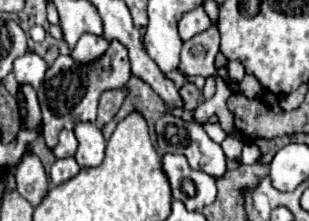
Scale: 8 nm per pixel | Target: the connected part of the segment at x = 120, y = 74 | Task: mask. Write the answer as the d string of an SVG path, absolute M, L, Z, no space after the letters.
M112 40L108 50L92 64L76 64L72 56L58 56L54 64L46 70L44 84L38 88L38 100L44 116L42 136L48 148L54 148L58 144L58 132L64 128L64 124L76 124L78 120L94 122L100 94L106 90L124 88L130 76L132 72L130 72L128 48L124 48L124 44L120 44L118 40Z

